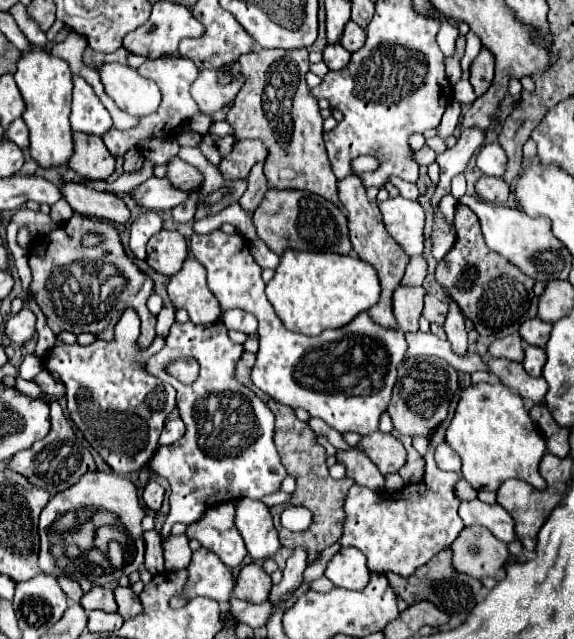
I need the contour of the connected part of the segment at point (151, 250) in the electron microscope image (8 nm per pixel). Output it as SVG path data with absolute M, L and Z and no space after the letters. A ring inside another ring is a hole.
M162 230L154 234L148 242L146 262L164 276L174 276L188 256L186 238L178 232Z

